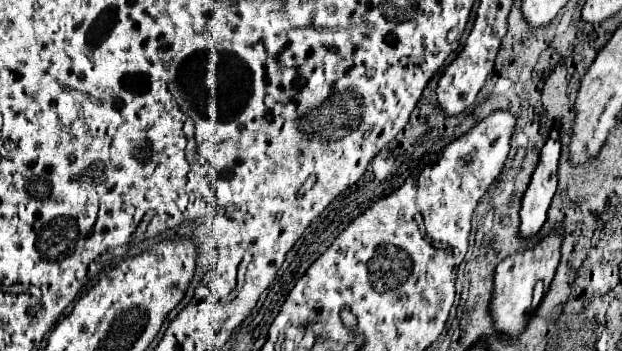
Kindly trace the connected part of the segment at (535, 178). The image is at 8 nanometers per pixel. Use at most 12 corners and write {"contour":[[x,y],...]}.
{"contour":[[560,133],[550,139],[522,199],[522,239],[534,237],[546,221],[556,193]]}

